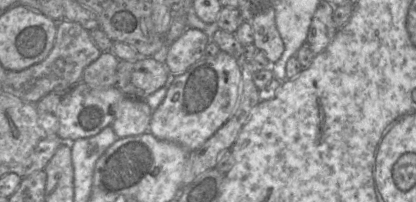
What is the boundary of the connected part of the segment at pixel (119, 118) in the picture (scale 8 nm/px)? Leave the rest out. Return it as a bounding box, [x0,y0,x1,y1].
[111,96,152,138]

